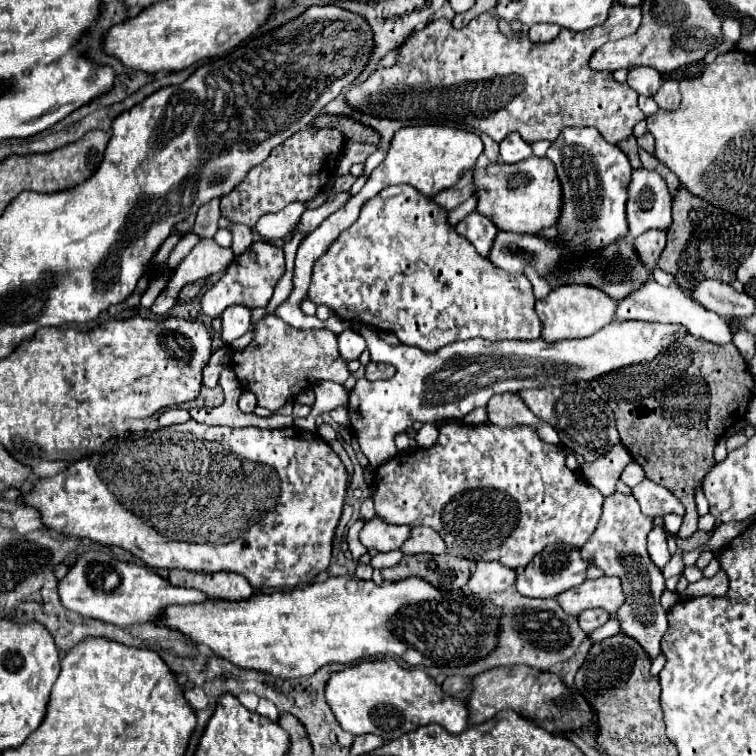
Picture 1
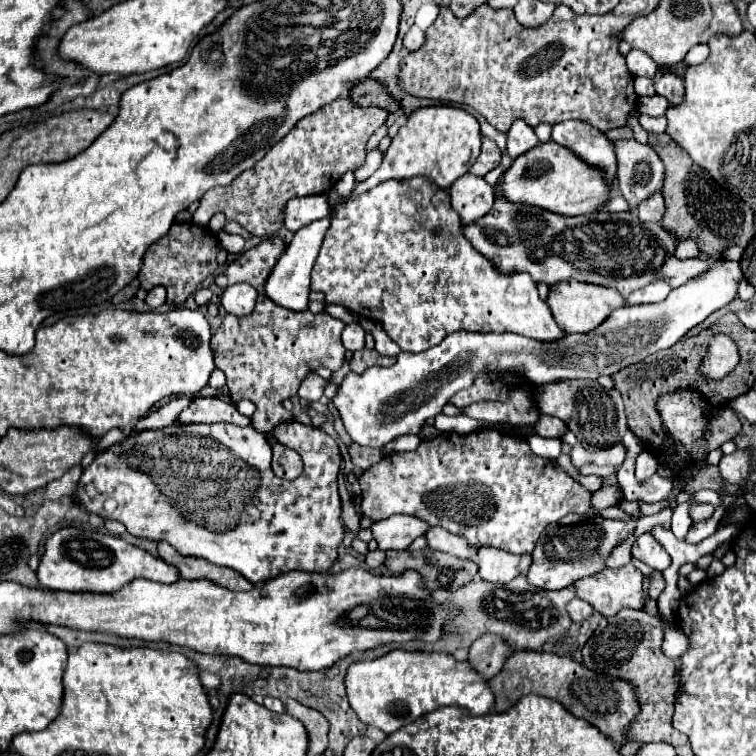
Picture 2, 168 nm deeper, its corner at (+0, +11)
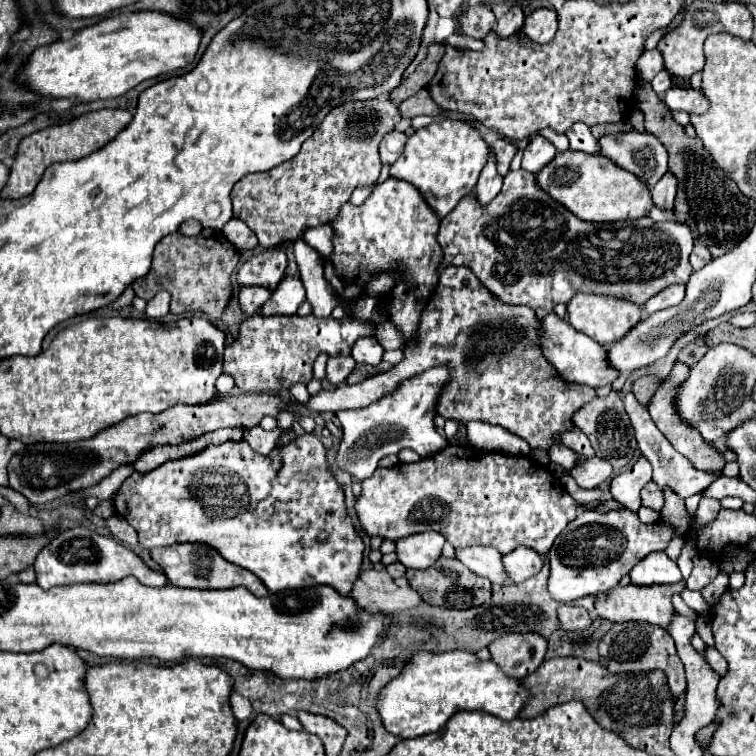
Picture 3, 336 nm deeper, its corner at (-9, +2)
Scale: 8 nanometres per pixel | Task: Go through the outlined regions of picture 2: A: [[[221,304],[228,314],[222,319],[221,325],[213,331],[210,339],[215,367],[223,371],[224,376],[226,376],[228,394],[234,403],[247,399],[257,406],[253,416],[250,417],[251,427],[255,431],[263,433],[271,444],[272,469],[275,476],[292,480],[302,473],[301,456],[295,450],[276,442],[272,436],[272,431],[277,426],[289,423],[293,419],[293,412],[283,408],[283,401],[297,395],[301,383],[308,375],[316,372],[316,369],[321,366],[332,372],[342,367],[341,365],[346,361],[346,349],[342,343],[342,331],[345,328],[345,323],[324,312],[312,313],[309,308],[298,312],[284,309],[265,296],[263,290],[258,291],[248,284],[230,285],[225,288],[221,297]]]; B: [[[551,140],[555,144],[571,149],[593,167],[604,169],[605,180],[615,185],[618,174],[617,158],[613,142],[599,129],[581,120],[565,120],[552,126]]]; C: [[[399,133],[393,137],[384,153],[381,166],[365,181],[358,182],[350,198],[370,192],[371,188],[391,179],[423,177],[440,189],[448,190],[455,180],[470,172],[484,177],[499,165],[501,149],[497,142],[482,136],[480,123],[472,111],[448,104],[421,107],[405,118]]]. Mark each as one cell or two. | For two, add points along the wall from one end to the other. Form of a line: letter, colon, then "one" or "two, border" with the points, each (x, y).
A: two, border (259, 291), (252, 310), (246, 315), (236, 316), (228, 314)
B: one
C: two, border (482, 136), (479, 153), (469, 167), (469, 171)

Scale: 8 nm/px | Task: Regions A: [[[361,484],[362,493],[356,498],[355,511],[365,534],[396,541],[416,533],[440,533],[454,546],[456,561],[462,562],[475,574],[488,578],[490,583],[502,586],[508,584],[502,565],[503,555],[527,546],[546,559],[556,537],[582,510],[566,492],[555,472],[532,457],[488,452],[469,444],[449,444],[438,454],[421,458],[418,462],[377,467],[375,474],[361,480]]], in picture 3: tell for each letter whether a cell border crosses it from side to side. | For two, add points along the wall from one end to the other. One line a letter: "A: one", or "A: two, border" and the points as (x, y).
A: two, border (455, 548), (487, 545), (502, 555)

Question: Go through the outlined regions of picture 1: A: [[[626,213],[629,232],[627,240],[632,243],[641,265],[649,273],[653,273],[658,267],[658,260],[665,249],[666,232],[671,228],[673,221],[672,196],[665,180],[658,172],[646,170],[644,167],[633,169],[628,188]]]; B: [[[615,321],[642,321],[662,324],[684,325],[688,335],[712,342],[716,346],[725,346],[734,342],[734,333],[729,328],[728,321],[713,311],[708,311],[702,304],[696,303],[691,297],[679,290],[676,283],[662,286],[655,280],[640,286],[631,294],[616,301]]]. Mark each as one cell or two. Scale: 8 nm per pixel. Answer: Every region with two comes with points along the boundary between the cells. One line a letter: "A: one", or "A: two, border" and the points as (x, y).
A: two, border (665, 232), (659, 229), (648, 229), (631, 242)
B: one

